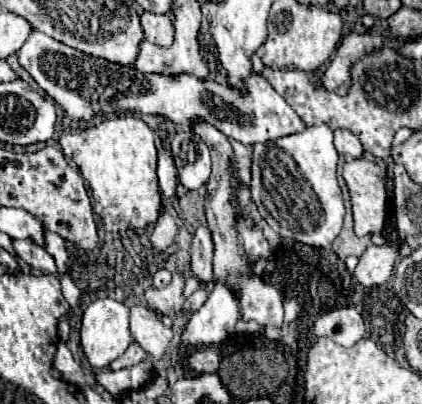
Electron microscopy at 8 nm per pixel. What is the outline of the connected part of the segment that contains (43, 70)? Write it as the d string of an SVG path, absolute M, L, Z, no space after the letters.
M32 30L24 46L18 50L18 62L38 82L38 86L66 110L66 114L80 120L90 120L96 114L136 112L158 114L168 122L188 126L194 118L204 118L228 138L240 140L246 146L290 136L306 128L304 120L260 74L250 74L244 90L218 84L216 80L198 80L190 74L174 78L142 74L136 68L124 68L78 52L38 30Z

